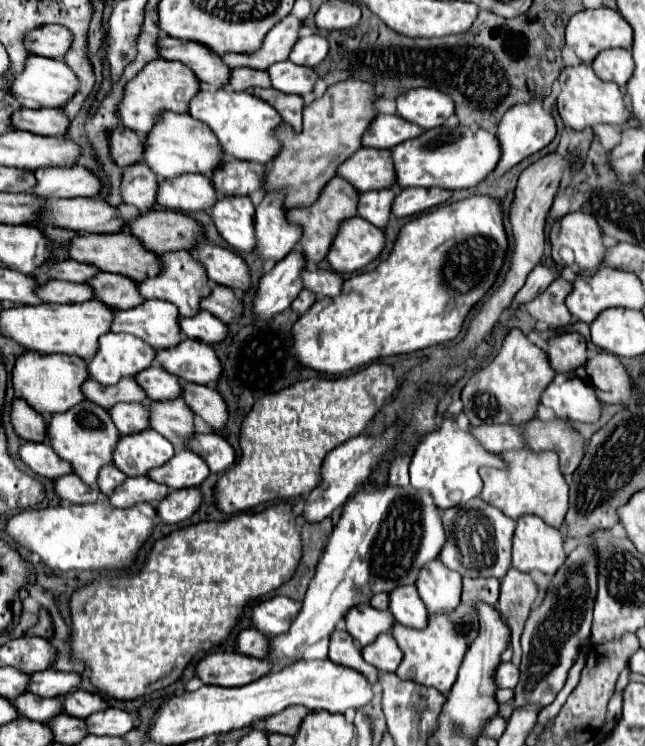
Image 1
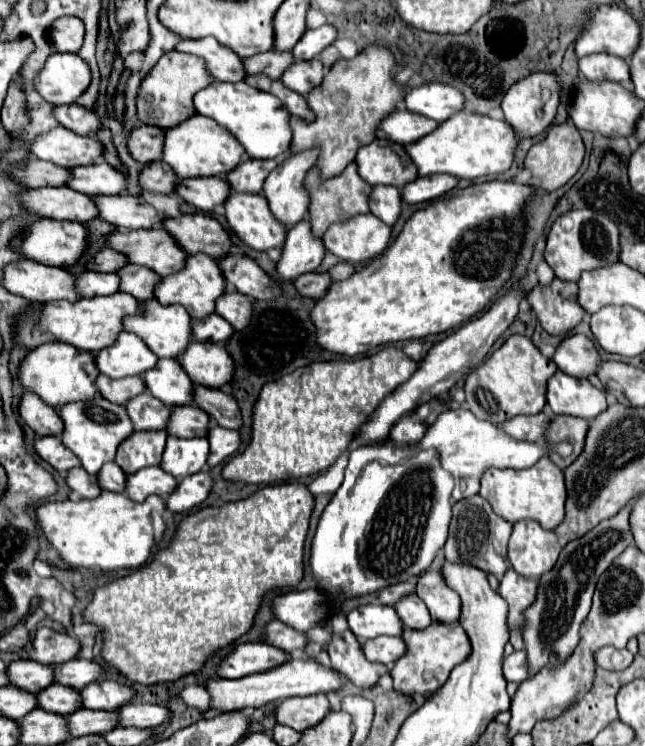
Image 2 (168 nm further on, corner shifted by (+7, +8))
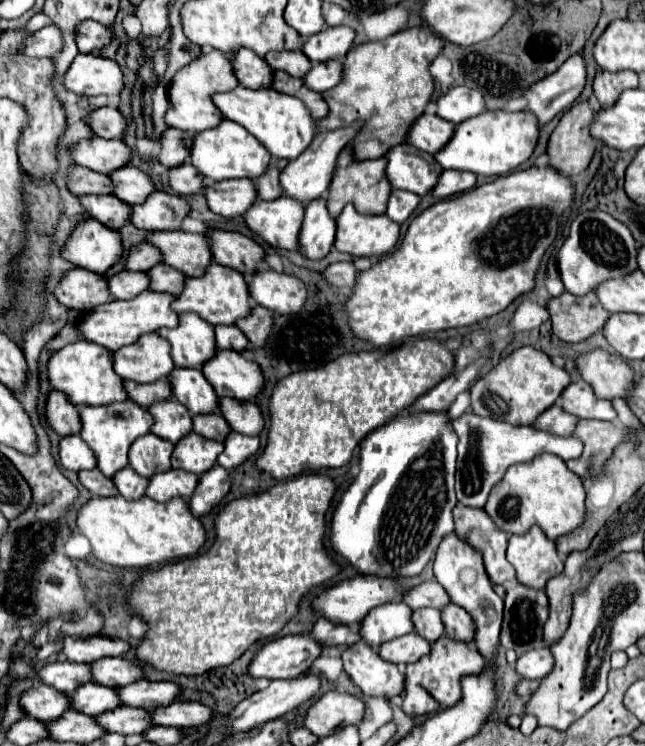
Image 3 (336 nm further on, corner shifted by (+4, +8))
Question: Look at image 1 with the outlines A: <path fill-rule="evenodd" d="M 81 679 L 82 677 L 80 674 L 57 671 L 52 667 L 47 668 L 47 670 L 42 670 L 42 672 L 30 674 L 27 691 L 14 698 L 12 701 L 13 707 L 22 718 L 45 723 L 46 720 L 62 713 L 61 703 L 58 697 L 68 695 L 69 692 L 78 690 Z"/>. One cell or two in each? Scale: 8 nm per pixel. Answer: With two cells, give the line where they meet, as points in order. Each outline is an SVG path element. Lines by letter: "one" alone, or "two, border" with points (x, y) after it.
A: two, border (27, 691), (42, 697), (57, 697)

